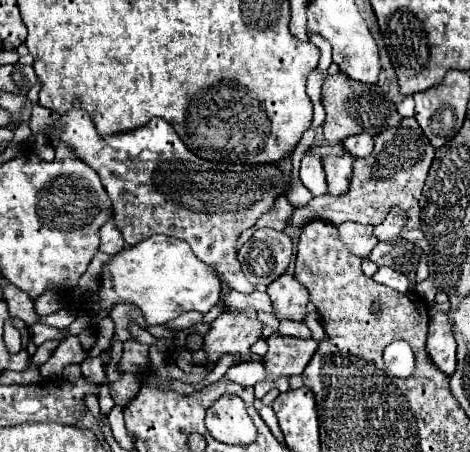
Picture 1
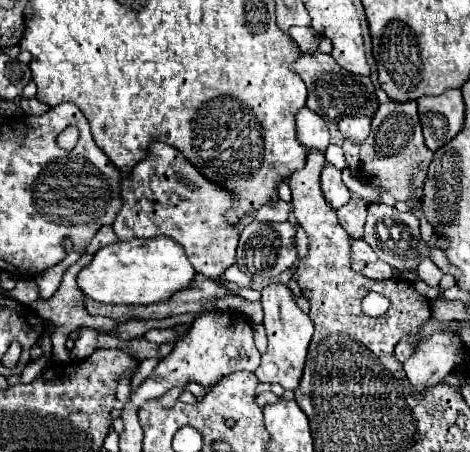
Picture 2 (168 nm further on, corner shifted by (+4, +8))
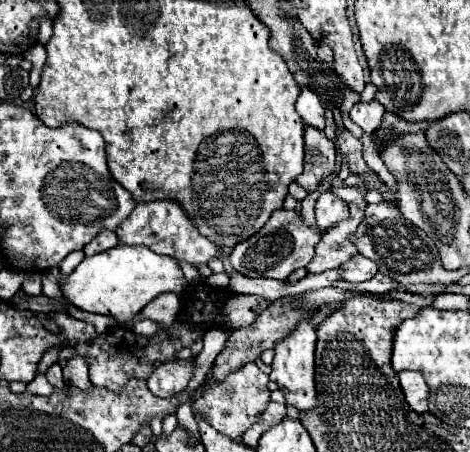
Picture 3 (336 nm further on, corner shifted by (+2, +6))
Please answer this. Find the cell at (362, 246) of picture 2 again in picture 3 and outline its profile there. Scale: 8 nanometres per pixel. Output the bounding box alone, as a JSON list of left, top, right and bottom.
[307,206,363,274]

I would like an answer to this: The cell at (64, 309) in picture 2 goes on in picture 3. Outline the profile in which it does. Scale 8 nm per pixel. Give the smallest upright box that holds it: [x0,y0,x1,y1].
[59,250,85,278]

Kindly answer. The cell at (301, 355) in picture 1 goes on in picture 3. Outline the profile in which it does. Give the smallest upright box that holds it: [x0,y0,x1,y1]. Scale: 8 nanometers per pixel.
[269,320,317,410]

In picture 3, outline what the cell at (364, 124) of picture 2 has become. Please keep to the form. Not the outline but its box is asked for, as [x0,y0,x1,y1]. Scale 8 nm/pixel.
[349,100,385,134]

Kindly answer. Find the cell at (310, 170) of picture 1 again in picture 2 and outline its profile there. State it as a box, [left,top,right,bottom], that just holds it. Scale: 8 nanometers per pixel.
[297,106,329,152]

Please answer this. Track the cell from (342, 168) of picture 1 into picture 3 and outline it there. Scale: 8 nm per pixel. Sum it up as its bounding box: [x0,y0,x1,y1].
[315,188,349,230]

